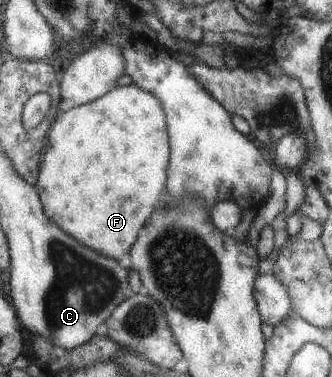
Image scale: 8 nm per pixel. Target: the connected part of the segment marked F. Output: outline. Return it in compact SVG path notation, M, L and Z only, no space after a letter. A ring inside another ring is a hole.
M134 84L116 86L94 101L61 111L47 139L34 185L46 217L86 247L125 262L142 225L148 223L165 191L170 144L163 105Z

